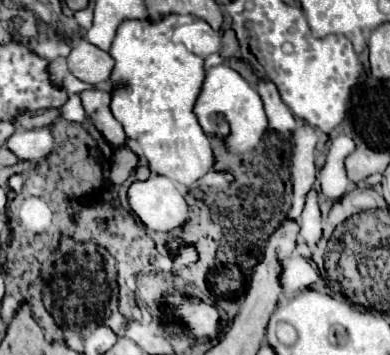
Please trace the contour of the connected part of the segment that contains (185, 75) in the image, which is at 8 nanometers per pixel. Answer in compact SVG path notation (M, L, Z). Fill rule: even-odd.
M167 16L159 22L149 20L127 20L119 26L113 46L109 50L111 58L115 60L115 68L111 72L113 82L113 100L111 112L123 124L127 138L133 138L141 144L145 158L149 160L151 172L159 176L167 176L183 186L195 186L211 168L215 166L215 154L211 148L209 136L201 130L195 114L193 104L201 92L201 84L205 78L203 58L189 52L183 44L173 44L173 30L181 26L187 18L193 16Z

